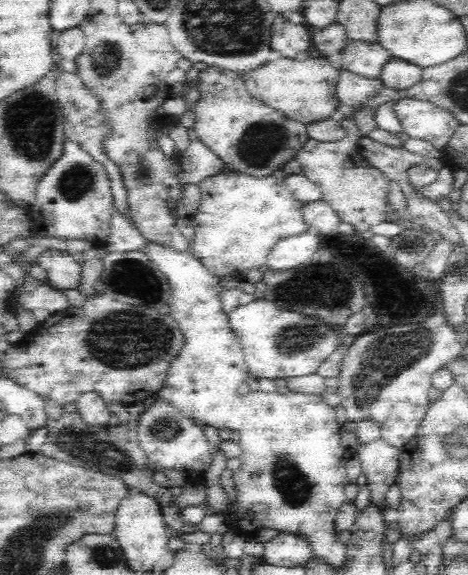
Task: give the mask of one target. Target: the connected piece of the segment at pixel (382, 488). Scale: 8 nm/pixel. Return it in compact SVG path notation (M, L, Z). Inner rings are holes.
M382 437L360 442L357 447L362 473L371 488L372 502L377 505L383 505L387 487L397 479L400 452Z

